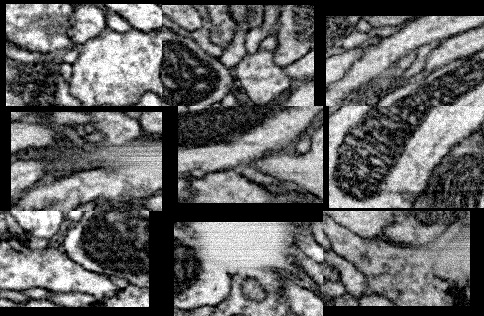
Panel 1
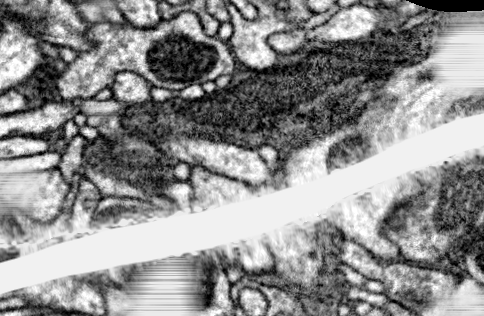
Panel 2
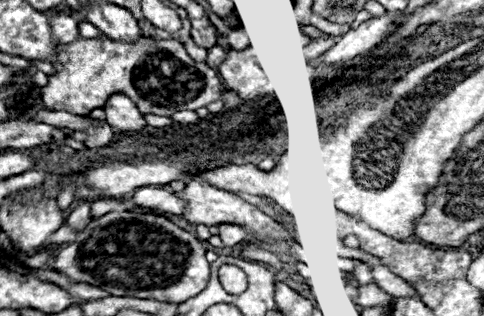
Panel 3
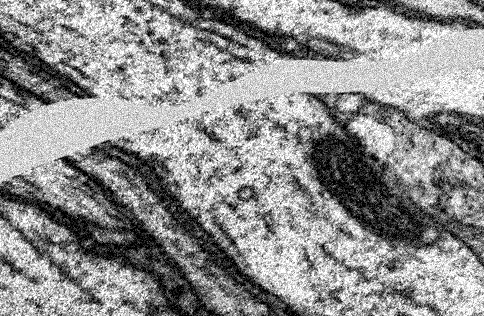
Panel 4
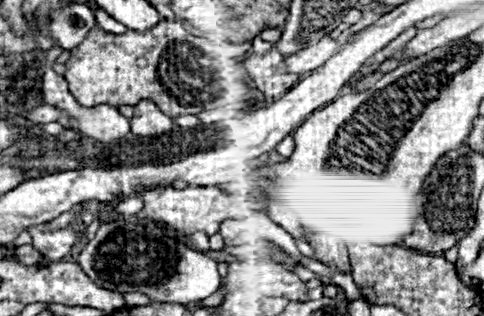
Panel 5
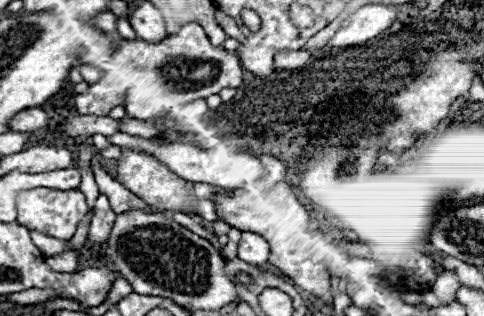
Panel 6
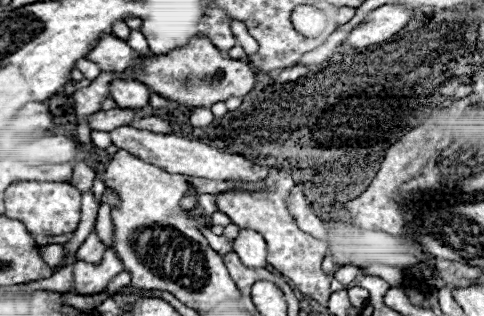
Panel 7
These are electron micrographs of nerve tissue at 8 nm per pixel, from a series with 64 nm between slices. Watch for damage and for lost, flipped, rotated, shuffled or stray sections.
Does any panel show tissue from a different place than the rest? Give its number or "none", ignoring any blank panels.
4

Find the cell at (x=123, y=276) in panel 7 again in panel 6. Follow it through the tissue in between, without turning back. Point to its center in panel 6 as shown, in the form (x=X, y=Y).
(x=121, y=288)

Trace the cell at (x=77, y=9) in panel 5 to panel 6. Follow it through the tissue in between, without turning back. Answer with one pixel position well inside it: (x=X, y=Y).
(x=107, y=22)

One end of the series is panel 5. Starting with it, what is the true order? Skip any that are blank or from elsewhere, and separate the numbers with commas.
5, 1, 3, 2, 6, 7

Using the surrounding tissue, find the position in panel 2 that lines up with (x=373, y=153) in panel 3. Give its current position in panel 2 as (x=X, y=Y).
(x=347, y=152)

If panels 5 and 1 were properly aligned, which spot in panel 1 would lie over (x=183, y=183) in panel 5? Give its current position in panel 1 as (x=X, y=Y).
(x=199, y=168)

